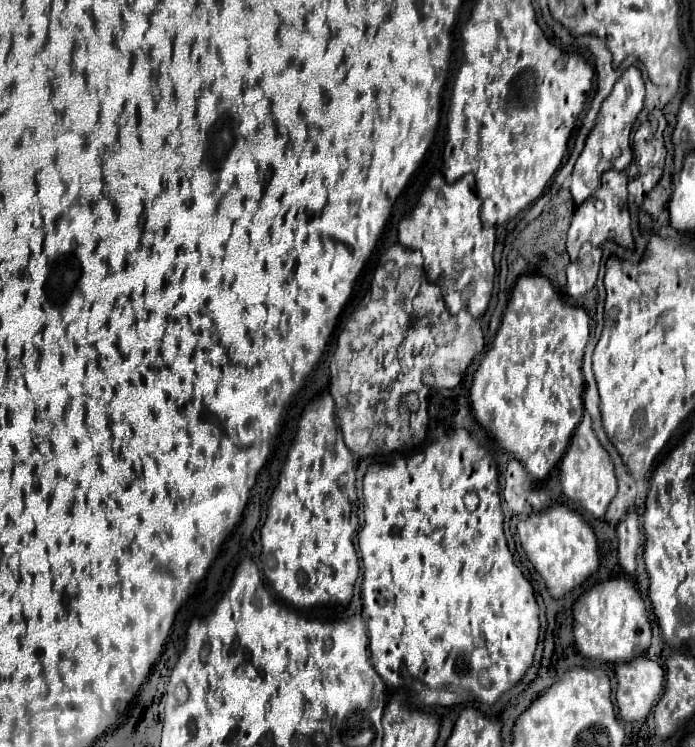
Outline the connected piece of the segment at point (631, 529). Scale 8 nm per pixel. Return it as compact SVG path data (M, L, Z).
M632 507L630 515L626 515L626 519L622 519L622 523L618 523L616 527L616 535L618 535L618 559L622 569L628 575L634 575L636 569L636 553L642 545L642 537L640 537L640 527L638 527L638 511Z

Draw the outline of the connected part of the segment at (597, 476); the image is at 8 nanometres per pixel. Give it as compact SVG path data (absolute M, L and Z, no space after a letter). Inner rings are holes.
M584 413L582 423L576 427L570 445L562 457L560 463L560 483L562 493L574 501L580 503L586 511L590 511L594 517L602 517L606 513L608 503L616 495L616 475L614 475L614 463L610 455L606 455L606 449L598 443L598 437L592 431L592 419L588 413Z

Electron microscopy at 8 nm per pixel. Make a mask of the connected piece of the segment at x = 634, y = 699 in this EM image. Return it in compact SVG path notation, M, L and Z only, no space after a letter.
M646 655L616 665L616 701L624 721L642 721L662 695L664 671Z

